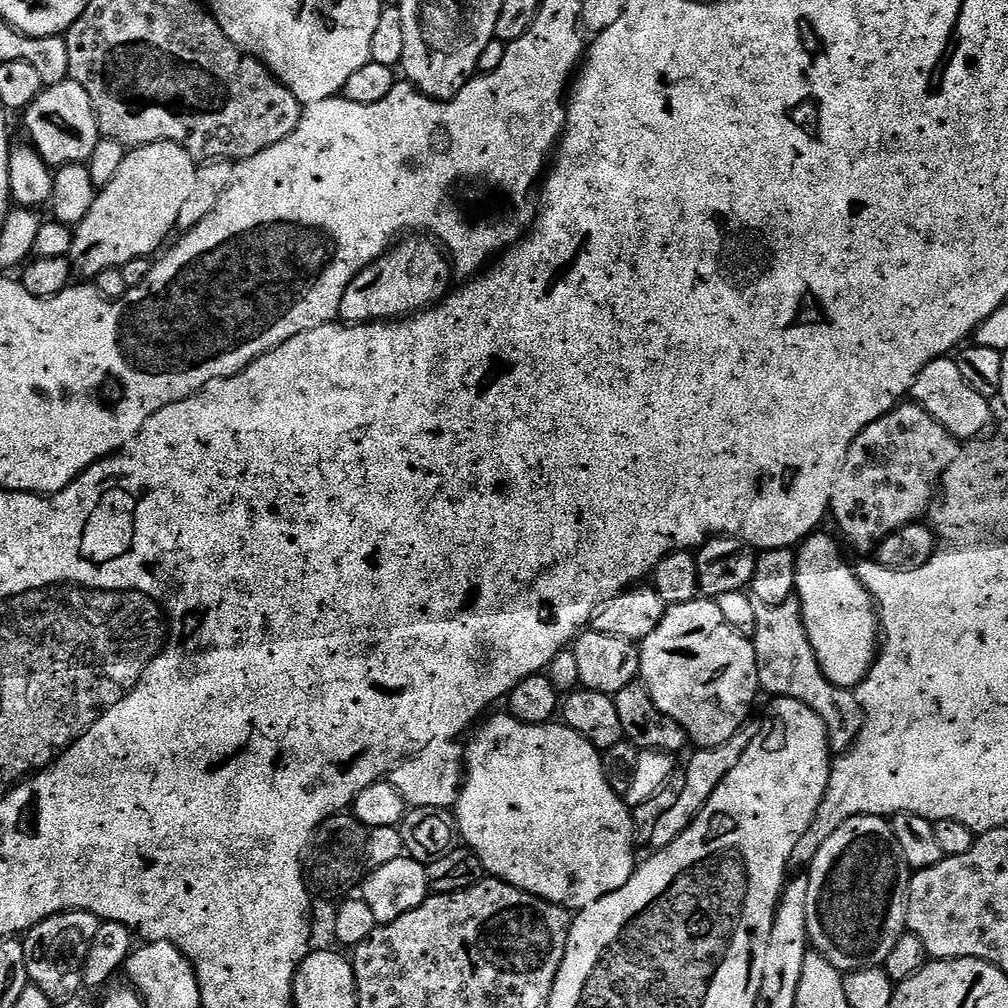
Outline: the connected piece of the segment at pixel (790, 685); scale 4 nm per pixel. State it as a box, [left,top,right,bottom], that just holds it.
[750,599,864,754]

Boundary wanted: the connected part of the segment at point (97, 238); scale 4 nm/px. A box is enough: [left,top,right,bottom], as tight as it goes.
[70,142,197,278]

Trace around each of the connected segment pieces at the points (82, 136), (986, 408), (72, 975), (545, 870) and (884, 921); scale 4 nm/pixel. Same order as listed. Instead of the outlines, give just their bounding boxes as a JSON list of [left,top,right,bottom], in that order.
[[23,79,101,166],[910,358,993,442],[23,912,101,1002],[454,714,638,910],[806,816,910,974]]

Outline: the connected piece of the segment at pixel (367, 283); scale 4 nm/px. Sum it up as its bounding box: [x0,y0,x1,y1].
[338,234,454,324]

